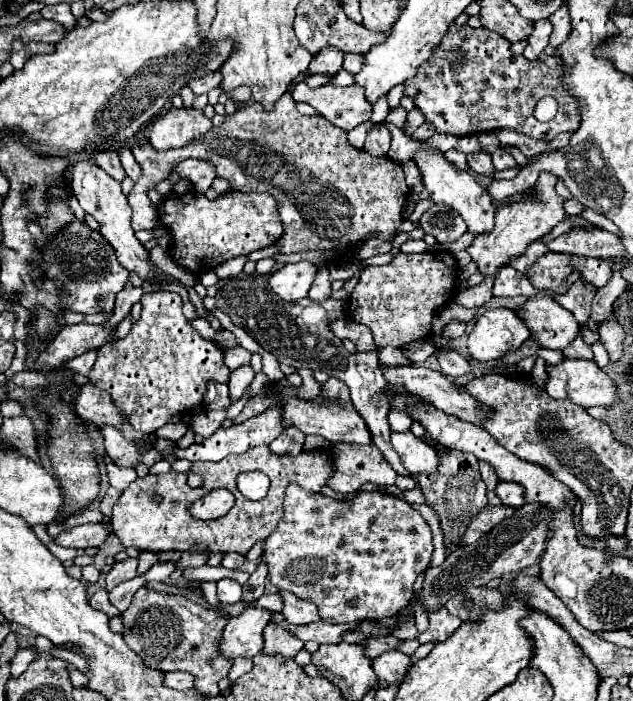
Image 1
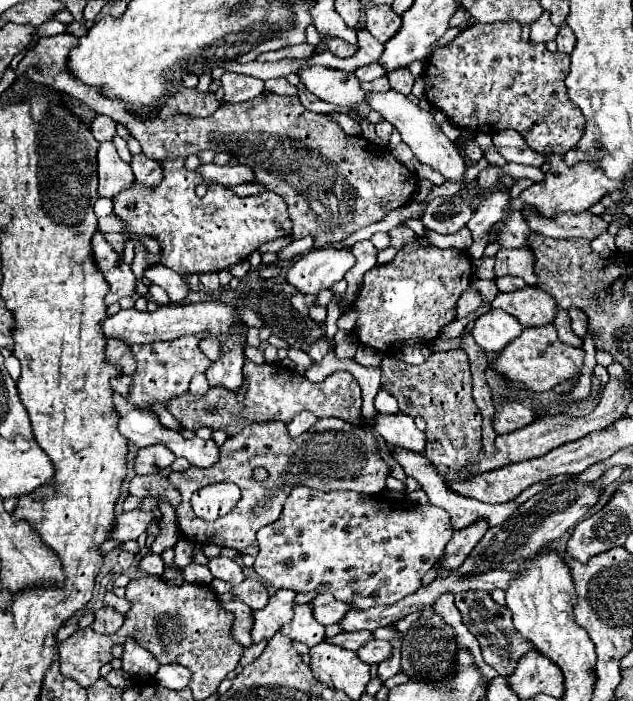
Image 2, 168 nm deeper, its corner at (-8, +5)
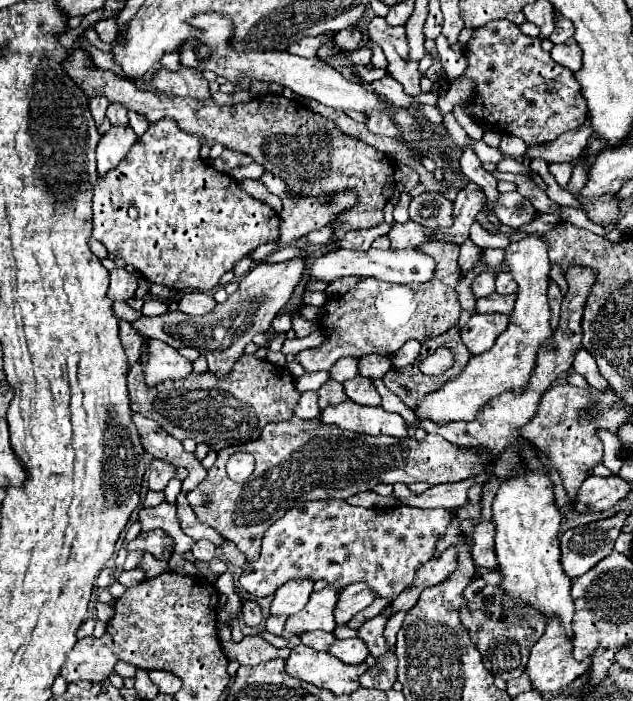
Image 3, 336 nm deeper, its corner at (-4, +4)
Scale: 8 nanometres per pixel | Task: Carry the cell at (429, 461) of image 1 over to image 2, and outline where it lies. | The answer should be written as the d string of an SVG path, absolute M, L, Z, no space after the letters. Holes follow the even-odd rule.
M377 414L375 416L377 432L385 438L389 446L407 446L415 452L425 452L425 432L421 432L413 418L407 414Z

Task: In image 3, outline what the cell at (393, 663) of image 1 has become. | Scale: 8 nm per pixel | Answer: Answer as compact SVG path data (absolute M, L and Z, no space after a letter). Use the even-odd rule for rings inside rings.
M353 637L353 639L341 639L341 641L335 641L327 653L331 653L333 657L341 659L343 663L363 663L365 657L369 655L367 647L363 647L363 641L359 637Z

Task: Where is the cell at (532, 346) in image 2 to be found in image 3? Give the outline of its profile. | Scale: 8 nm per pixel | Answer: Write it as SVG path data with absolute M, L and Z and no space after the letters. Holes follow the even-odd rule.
M531 233L525 239L515 241L505 249L505 261L511 267L511 275L519 285L515 309L509 315L507 329L499 335L499 339L489 351L481 355L473 355L459 377L447 381L441 389L431 391L429 395L417 401L415 423L425 419L437 425L447 425L453 421L471 421L475 419L479 407L483 407L483 403L487 403L495 395L501 395L507 389L521 391L527 385L527 379L535 369L537 349L543 343L551 345L551 335L553 335L549 327L551 309L547 303L547 285L549 285L549 267L551 267L547 251L549 251L549 243L537 233Z

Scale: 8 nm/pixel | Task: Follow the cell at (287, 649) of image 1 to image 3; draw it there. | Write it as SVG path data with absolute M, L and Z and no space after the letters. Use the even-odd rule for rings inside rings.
M325 587L321 591L315 591L309 599L309 603L295 615L291 615L285 623L285 631L291 635L299 635L305 631L333 631L335 629L335 605L339 597L339 589L335 587Z

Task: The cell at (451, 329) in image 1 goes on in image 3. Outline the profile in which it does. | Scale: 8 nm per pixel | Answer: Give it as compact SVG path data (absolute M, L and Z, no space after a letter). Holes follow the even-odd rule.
M481 273L475 277L475 287L473 287L475 297L483 297L483 295L491 295L495 293L495 273Z

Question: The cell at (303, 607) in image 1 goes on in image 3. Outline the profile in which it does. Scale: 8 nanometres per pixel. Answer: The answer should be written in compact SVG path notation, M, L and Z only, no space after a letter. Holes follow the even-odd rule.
M367 583L347 585L339 595L339 603L337 603L337 609L335 609L335 621L347 623L353 615L357 615L365 607L369 607L375 599L377 599L377 595L375 595L373 589L369 589Z

